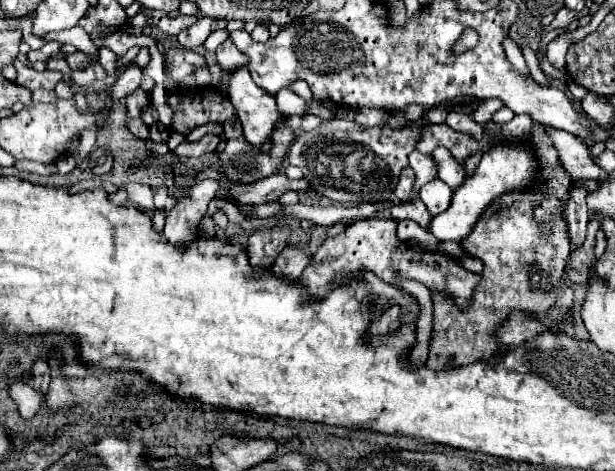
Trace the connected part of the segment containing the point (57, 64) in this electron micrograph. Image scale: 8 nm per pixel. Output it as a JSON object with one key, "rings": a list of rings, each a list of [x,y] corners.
{"rings":[[[52,59],[46,64],[46,67],[48,70],[60,71],[64,75],[64,80],[70,81],[72,70],[65,59]]]}

